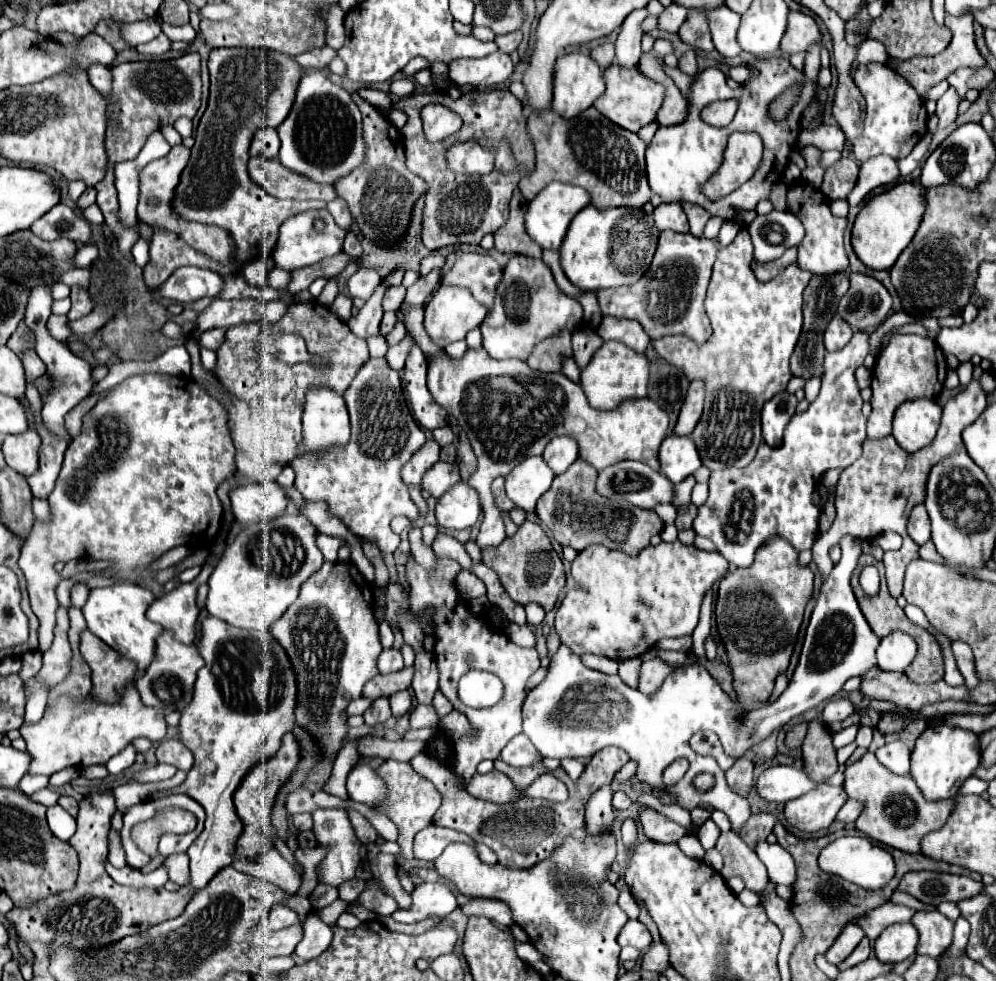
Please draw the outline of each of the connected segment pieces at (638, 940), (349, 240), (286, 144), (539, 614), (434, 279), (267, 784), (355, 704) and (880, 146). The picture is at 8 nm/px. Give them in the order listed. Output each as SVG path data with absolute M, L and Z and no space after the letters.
M629 920L623 926L617 942L619 946L635 946L639 950L647 950L651 946L651 934L639 920Z
M347 234L347 238L345 238L345 254L349 254L351 258L359 258L359 254L361 254L361 244L359 244L359 240L357 240L357 236L355 234Z
M303 68L291 112L277 132L281 138L279 162L295 174L329 186L361 166L367 150L363 142L363 118L351 94L333 84L323 70L315 68Z
M535 602L527 604L527 606L525 606L525 612L527 612L527 622L533 624L533 626L541 624L543 618L545 618L545 610L543 610L539 604L535 604Z
M433 270L427 276L421 276L411 288L407 288L405 302L401 304L401 310L403 312L399 312L399 318L403 318L403 314L411 306L423 306L429 300L429 296L433 294L433 290L437 288L437 284L439 284L439 270Z
M285 734L283 744L277 750L277 754L266 762L263 760L259 764L255 764L253 770L243 778L243 782L235 790L235 794L233 794L235 810L237 810L237 816L243 820L243 834L239 836L237 850L243 856L255 856L259 852L269 852L273 848L273 842L269 838L275 834L275 828L271 826L271 808L273 808L277 790L281 788L281 784L287 782L287 778L295 770L297 762L299 762L299 746L297 746L293 734Z
M361 696L361 698L357 698L357 700L353 700L353 702L349 704L349 708L347 708L347 716L363 714L363 712L367 710L367 706L371 706L371 700L365 698L365 696Z
M883 64L859 66L853 74L853 80L867 102L863 134L855 138L855 142L851 142L855 158L859 162L867 162L869 158L881 154L891 156L895 160L905 158L927 132L927 110L923 106L921 96L915 92L911 84L907 84L903 76L895 74L891 68Z

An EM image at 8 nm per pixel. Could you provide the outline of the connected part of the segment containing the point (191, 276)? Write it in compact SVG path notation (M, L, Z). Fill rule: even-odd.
M183 266L177 268L165 284L159 288L161 298L169 298L173 302L195 302L203 296L217 298L223 288L223 278L217 272Z

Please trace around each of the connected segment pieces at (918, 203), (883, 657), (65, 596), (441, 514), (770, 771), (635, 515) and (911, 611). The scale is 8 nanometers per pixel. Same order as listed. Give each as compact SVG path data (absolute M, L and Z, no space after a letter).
M901 182L893 186L891 190L873 196L859 212L855 226L853 226L853 236L851 244L859 260L871 268L871 270L889 270L903 248L907 248L919 230L919 222L923 220L925 214L925 188L913 182Z
M895 631L881 640L877 654L877 666L887 671L903 672L916 655L917 644L913 637Z
M70 578L70 579L64 579L58 584L58 586L56 588L56 595L57 595L57 599L59 600L60 605L62 605L64 607L71 606L70 591L71 591L71 588L76 583L78 583L78 582L75 581L74 579Z
M457 482L439 498L435 516L437 524L441 524L443 528L471 528L481 516L479 494L467 482Z
M773 766L761 772L757 782L757 792L767 802L789 802L795 800L817 784L807 776L803 768L797 766Z
M577 458L571 468L559 474L551 488L537 502L537 516L543 524L549 526L555 540L561 546L571 546L577 552L591 544L605 544L609 548L623 550L627 554L641 552L653 534L659 534L663 528L661 518L653 510L643 510L631 506L623 500L607 500L595 492L597 470L587 464L583 458Z
M907 604L907 606L905 606L905 612L907 612L907 616L913 620L913 624L917 624L917 626L921 626L921 628L925 628L925 630L931 632L931 624L925 620L925 614L923 614L917 606Z

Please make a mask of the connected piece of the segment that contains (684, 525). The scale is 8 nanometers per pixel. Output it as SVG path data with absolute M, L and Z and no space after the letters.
M689 504L689 508L687 508L683 514L677 514L675 526L678 531L691 528L693 518L695 518L695 506L693 506L693 504Z

